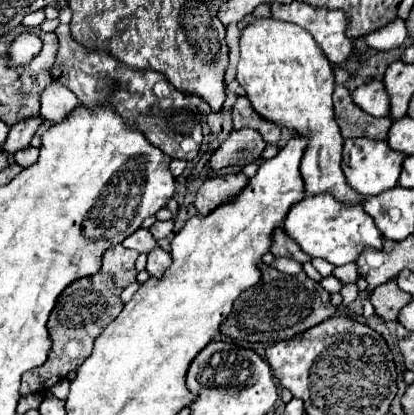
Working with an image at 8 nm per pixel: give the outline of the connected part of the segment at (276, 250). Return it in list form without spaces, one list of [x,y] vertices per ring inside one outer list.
[[[278,227],[274,231],[274,237],[272,237],[272,245],[270,245],[270,253],[274,257],[292,257],[296,259],[298,263],[306,263],[310,261],[310,257],[306,253],[302,253],[302,249]]]

